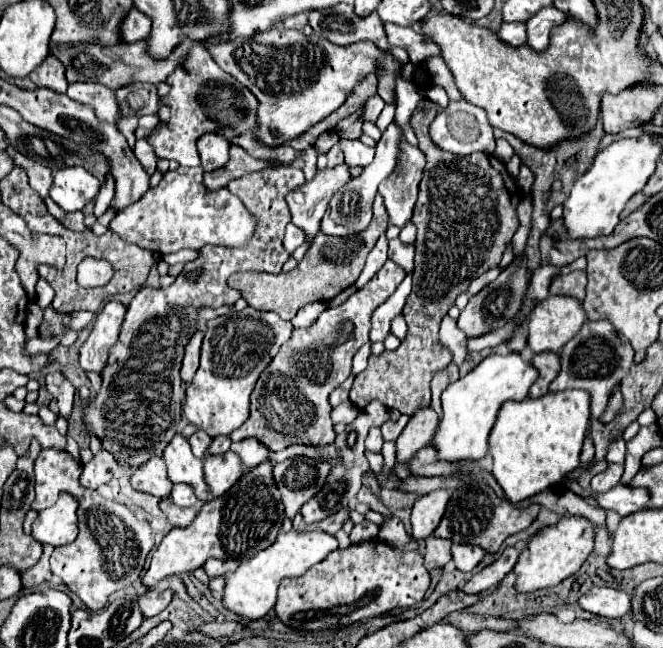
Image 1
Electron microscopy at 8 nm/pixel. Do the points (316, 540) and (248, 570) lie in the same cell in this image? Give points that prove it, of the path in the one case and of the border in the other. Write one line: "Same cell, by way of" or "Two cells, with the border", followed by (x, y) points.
Same cell, by way of (283, 556)

